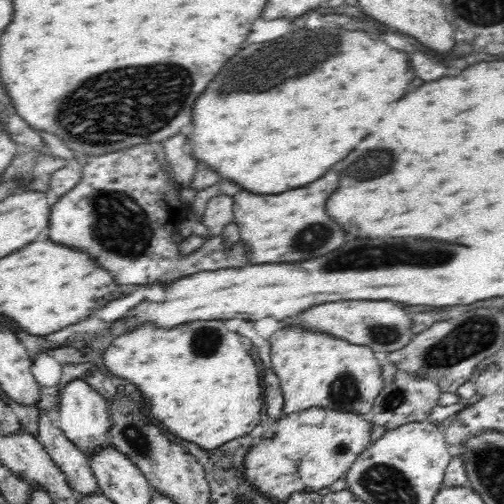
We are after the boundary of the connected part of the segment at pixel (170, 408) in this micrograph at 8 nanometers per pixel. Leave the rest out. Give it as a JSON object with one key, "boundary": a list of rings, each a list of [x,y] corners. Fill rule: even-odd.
{"boundary":[[[148,320],[112,342],[105,351],[105,364],[112,374],[132,378],[132,382],[140,386],[144,398],[152,402],[152,410],[156,410],[156,418],[160,418],[164,426],[176,436],[195,442],[206,450],[240,438],[260,424],[265,408],[265,370],[253,344],[237,332],[229,331],[224,320],[190,321],[178,326],[162,326]]]}

